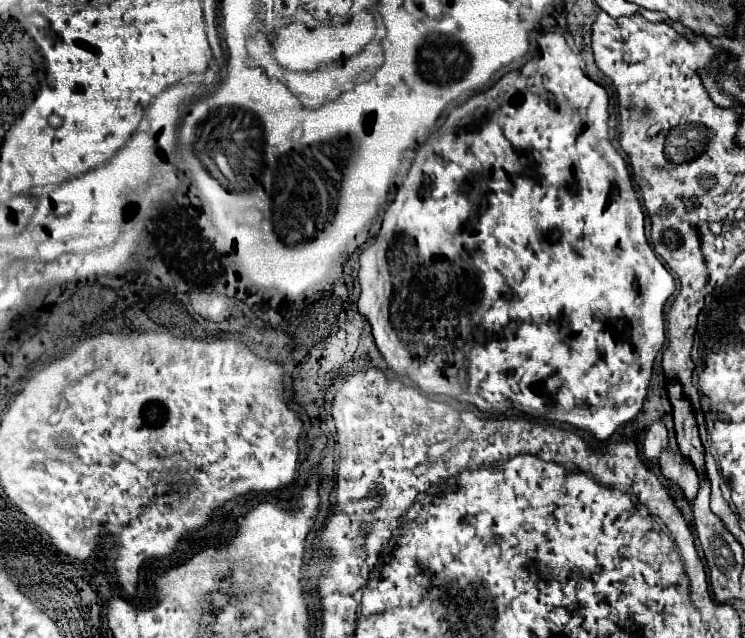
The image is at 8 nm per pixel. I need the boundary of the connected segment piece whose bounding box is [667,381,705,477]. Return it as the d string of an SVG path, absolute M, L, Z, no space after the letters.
M669 383L667 385L669 401L673 405L673 419L675 419L675 435L677 435L677 445L681 455L695 467L697 475L705 475L705 461L703 461L703 445L699 441L699 431L697 423L691 411L689 401L685 399L681 385L679 383Z

